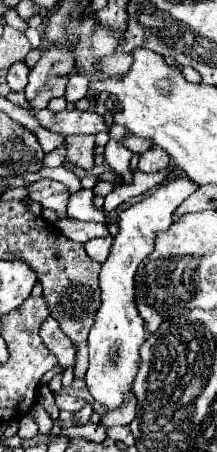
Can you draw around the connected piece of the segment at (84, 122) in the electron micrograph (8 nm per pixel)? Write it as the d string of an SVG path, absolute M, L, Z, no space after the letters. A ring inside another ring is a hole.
M41 109L35 113L41 127L61 133L61 135L75 135L75 133L91 133L97 135L101 131L109 133L109 127L105 125L105 119L97 115L95 111L63 111L63 113L51 113L49 109Z

